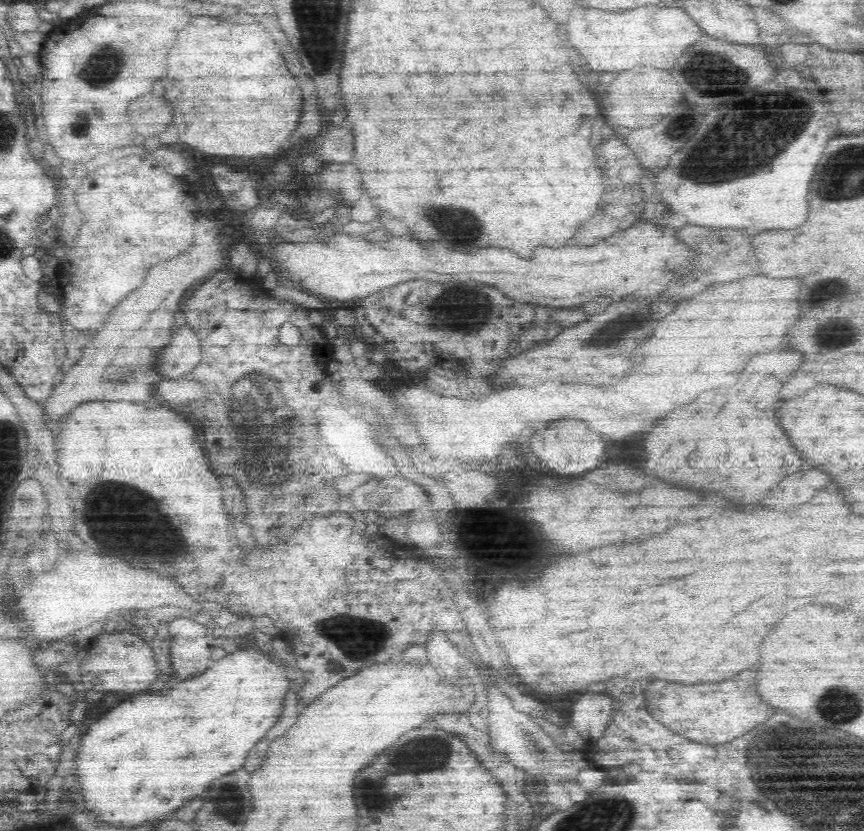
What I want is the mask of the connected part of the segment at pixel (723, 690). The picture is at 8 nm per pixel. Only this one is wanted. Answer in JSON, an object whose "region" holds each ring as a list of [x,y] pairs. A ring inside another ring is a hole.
{"region":[[[744,670],[730,680],[708,684],[672,684],[656,680],[654,686],[646,686],[644,690],[644,708],[654,717],[654,721],[688,741],[700,742],[701,745],[722,744],[742,736],[744,732],[752,730],[774,714],[772,708],[760,702],[758,694],[754,692],[754,682],[754,670]]]}

